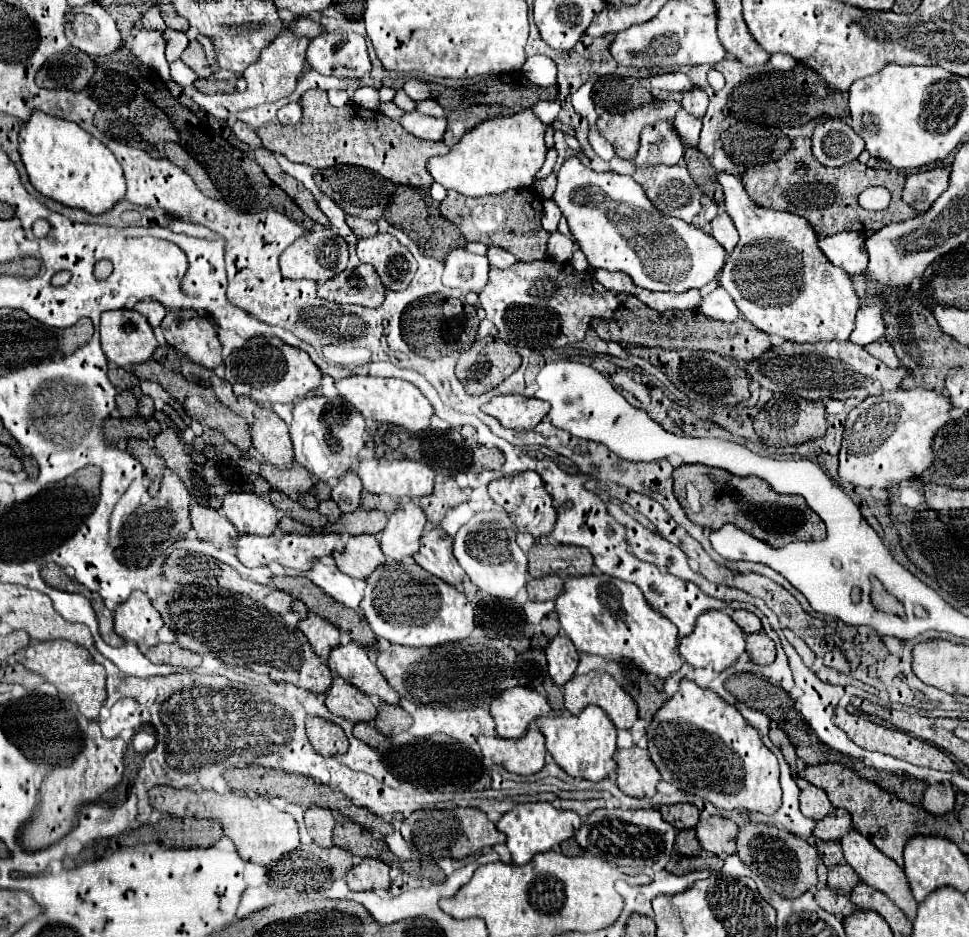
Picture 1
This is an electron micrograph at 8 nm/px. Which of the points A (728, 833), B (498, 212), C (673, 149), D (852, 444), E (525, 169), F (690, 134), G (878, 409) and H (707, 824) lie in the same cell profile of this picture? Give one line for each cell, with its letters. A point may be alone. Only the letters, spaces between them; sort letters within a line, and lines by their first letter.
A H
B
C
D G
E
F

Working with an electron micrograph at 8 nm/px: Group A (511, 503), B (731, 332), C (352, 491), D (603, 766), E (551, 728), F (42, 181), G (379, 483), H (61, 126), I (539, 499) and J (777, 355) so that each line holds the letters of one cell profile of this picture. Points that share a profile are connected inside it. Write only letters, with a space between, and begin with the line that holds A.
A I
B
C
D E
F H
G
J

